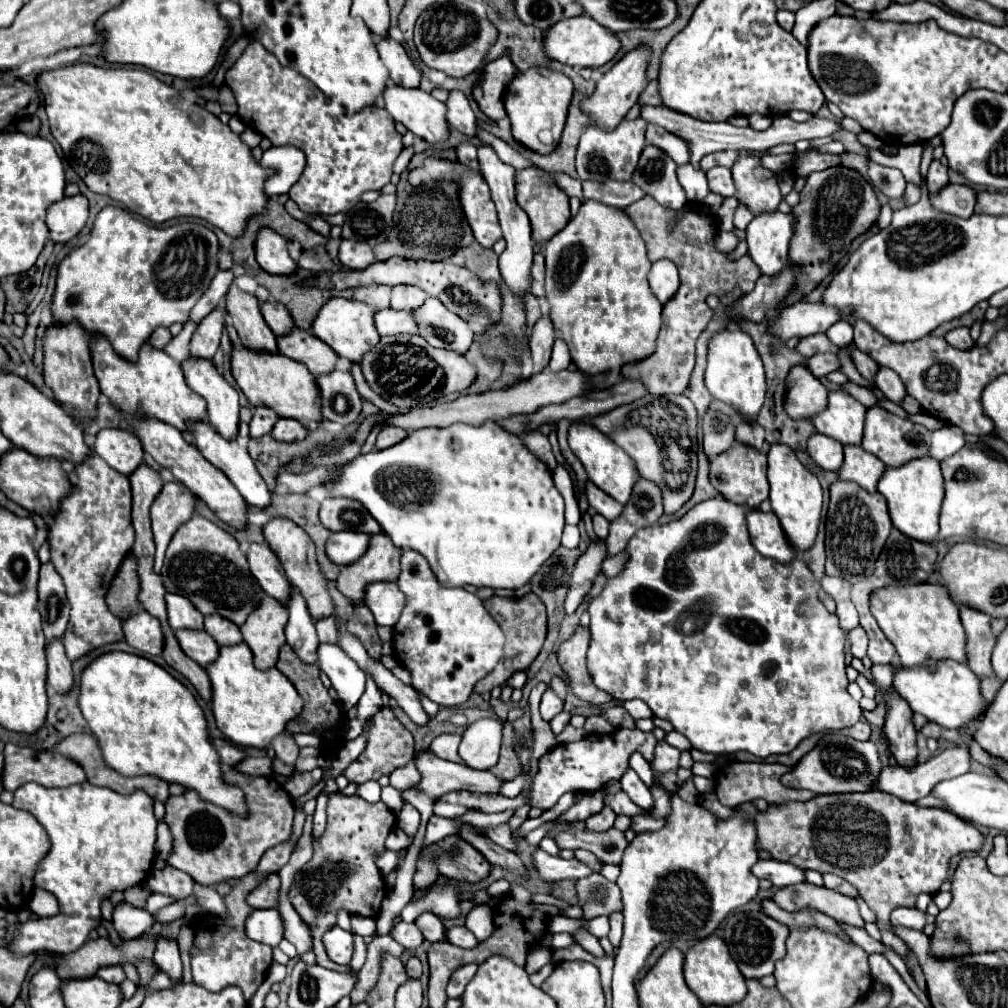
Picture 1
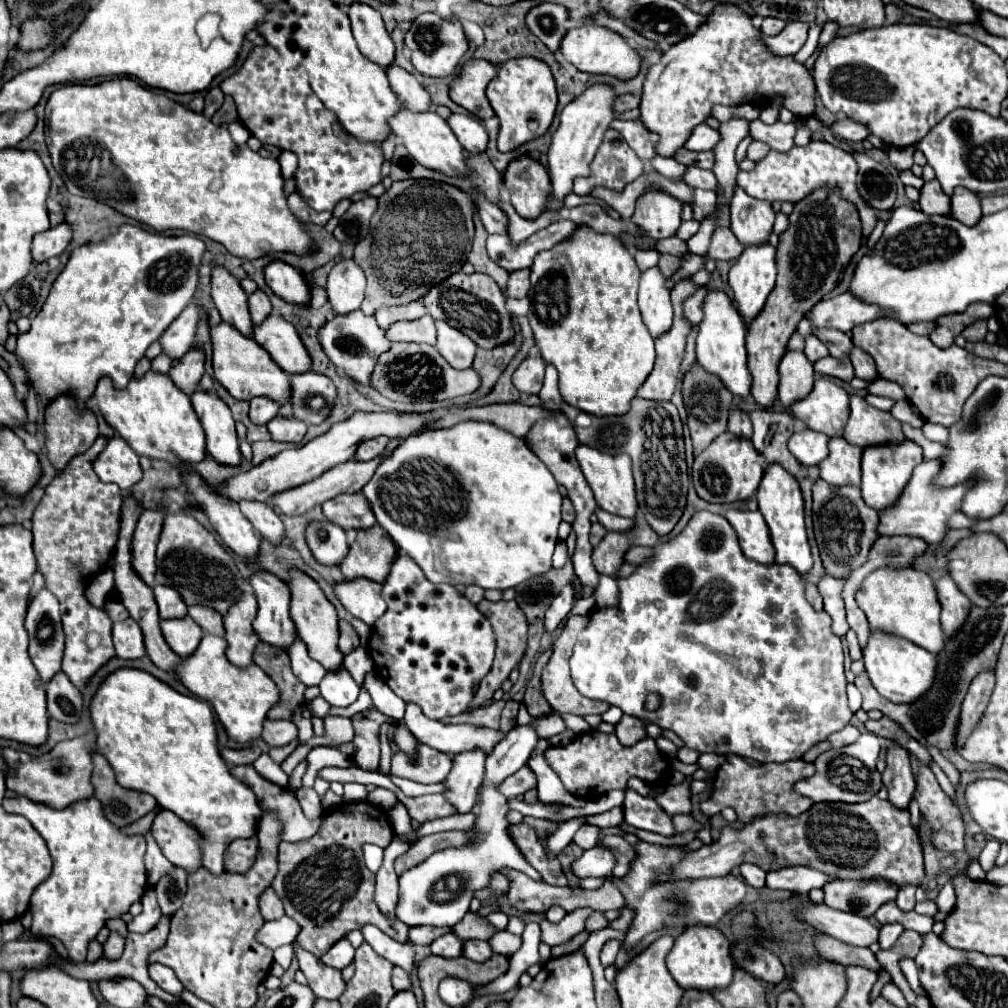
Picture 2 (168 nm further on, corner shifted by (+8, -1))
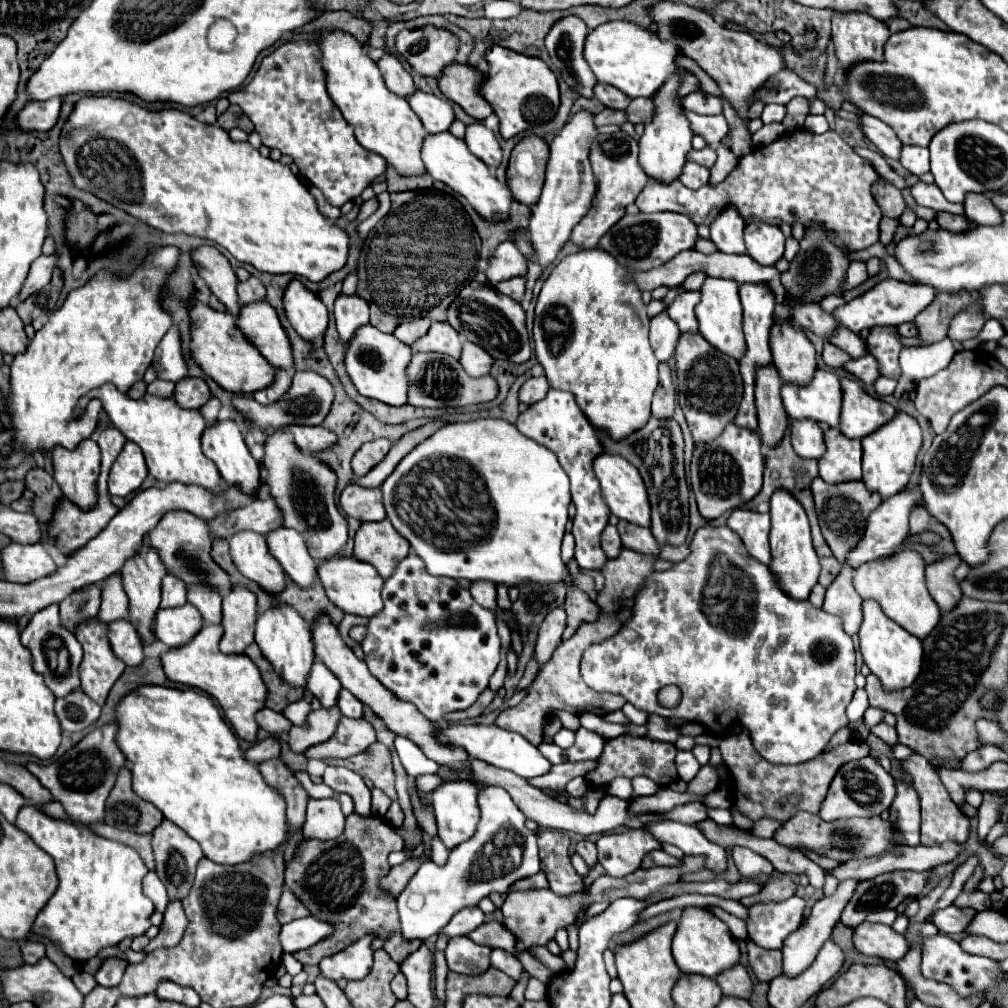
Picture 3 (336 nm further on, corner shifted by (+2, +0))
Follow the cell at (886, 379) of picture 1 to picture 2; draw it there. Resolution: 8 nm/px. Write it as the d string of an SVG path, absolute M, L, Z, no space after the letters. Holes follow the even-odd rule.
M853 347L849 355L851 355L849 359L851 359L853 367L855 367L855 375L857 375L859 379L865 379L865 381L873 381L873 379L877 379L875 363L873 363L873 359L871 359L863 349Z

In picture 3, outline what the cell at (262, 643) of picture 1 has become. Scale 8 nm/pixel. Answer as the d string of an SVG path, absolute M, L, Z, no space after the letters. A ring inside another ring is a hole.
M233 586L233 590L223 598L223 654L243 654L249 644L253 644L257 618L257 598L245 586Z

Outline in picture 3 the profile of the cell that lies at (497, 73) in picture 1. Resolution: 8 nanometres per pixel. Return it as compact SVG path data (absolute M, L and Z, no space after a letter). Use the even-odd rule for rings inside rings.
M453 62L443 70L439 78L439 88L445 98L457 102L469 116L475 120L485 120L493 114L491 104L481 96L481 84L485 82L485 72L469 66Z

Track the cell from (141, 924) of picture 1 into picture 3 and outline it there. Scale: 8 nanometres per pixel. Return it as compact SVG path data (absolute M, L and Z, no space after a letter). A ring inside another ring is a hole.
M119 956L105 958L101 968L95 974L95 980L101 986L115 986L117 982L121 982L125 968L127 968L127 962L123 958L119 958Z

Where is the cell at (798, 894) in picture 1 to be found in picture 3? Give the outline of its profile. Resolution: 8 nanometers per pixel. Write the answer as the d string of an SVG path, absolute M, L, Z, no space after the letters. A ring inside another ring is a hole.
M861 922L853 930L853 944L859 952L867 956L887 958L891 962L901 960L909 950L909 944L903 934L897 934L891 926L871 922Z

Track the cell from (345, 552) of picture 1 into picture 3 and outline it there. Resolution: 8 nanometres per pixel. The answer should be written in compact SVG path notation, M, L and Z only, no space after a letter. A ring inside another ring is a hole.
M281 430L267 438L263 462L269 472L265 482L269 484L271 496L277 500L279 508L285 514L283 526L297 530L305 538L313 560L325 562L333 556L339 556L347 544L347 522L339 514L335 504L333 490L337 484L337 476L333 474L333 470L321 464L315 456L303 454L295 446L293 436Z

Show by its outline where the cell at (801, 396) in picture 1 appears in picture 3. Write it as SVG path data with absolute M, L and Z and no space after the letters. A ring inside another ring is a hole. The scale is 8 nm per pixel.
M775 322L769 336L773 364L779 376L797 386L805 386L813 380L817 370L817 352L807 336L791 322Z

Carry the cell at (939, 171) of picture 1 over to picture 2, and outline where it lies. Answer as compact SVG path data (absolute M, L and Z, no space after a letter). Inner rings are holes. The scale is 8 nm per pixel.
M933 179L933 181L925 183L925 187L921 189L919 207L927 215L949 215L951 213L951 199L945 193L941 193L939 183Z

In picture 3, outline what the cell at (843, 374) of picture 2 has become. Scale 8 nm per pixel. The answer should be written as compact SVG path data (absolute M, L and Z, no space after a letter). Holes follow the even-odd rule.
M867 354L863 358L857 358L857 360L849 360L845 364L845 370L849 374L853 374L855 378L859 378L861 382L865 382L865 384L873 384L875 378L879 376L877 362L875 362L875 358L871 354Z

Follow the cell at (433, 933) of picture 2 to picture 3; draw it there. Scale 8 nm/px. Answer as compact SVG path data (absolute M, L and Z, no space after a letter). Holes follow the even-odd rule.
M463 908L449 920L445 928L441 928L439 934L445 934L447 938L453 936L469 936L475 928L479 928L485 922L485 914L479 908Z

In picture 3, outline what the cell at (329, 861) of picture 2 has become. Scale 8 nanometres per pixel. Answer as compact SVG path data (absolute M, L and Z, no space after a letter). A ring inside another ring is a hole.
M347 816L345 830L335 840L301 840L285 870L285 886L309 908L311 916L333 924L333 936L321 940L313 948L299 950L293 956L301 964L319 964L321 958L341 952L361 936L373 932L375 938L383 938L383 948L395 962L401 962L407 954L421 946L421 940L403 940L397 920L397 902L393 894L379 888L381 878L389 874L387 856L395 850L403 850L403 838L395 828L379 816Z

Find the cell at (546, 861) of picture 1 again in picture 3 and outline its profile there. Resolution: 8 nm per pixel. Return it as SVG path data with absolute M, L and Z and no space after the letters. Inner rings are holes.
M645 830L603 834L597 840L597 844L599 844L599 864L605 868L609 876L615 878L623 878L635 872L647 852L661 848L661 842L657 842Z

